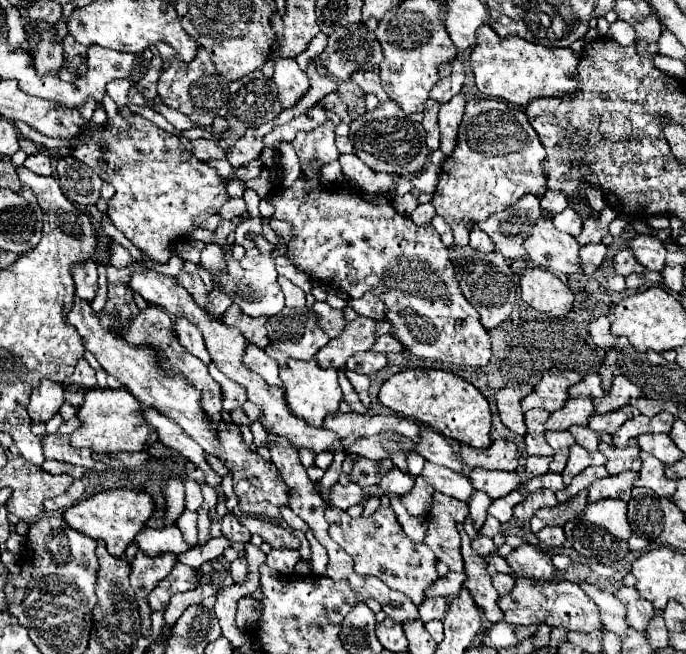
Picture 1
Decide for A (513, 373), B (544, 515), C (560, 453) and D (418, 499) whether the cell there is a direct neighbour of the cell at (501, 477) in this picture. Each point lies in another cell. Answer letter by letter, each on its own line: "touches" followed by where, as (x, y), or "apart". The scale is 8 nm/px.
A: apart
B: apart
C: apart
D: apart

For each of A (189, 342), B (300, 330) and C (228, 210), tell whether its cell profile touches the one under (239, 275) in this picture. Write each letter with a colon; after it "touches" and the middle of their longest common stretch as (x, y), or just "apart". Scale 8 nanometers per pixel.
A: apart
B: touches (277, 313)
C: apart

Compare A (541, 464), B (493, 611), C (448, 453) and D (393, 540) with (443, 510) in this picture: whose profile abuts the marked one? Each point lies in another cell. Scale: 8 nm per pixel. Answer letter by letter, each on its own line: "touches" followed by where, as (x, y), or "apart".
A: apart
B: touches (460, 547)
C: apart
D: touches (431, 549)

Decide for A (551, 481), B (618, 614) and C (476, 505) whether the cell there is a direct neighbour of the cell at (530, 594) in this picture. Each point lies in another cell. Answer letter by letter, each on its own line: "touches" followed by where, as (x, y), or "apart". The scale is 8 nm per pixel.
A: apart
B: touches (593, 602)
C: apart

